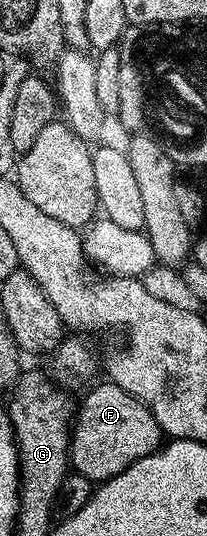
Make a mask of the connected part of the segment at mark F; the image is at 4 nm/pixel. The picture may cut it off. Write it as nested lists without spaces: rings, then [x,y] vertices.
[[[106,383],[97,385],[81,401],[81,410],[76,410],[75,420],[71,425],[69,439],[69,459],[72,468],[79,475],[83,475],[89,481],[100,483],[110,481],[115,475],[127,471],[131,463],[143,459],[147,455],[156,453],[163,444],[163,434],[159,423],[155,423],[155,415],[139,399],[135,399],[123,387]]]

